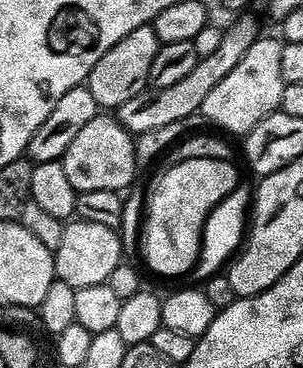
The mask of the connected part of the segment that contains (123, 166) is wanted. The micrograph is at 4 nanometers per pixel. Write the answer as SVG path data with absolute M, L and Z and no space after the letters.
M99 113L87 121L87 126L76 135L75 141L67 145L67 153L63 157L71 185L78 193L95 189L124 192L123 189L132 181L133 174L138 174L139 171L133 141L134 136L112 114Z

